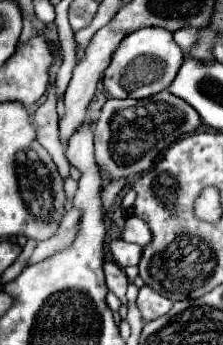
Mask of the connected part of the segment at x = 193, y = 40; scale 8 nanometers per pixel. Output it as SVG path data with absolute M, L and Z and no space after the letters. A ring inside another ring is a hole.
M187 27L187 29L181 29L181 31L175 31L175 43L183 49L183 51L189 51L197 45L199 41L199 31L193 29L193 27Z

